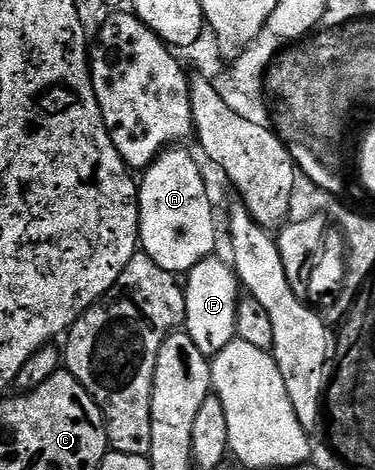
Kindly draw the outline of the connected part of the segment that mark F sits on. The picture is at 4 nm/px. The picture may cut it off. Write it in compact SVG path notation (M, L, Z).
M215 255L205 258L185 277L187 294L185 331L193 339L197 351L201 351L208 359L217 356L230 341L236 340L237 307L241 300L241 286L234 268L226 260L218 261L217 258Z

